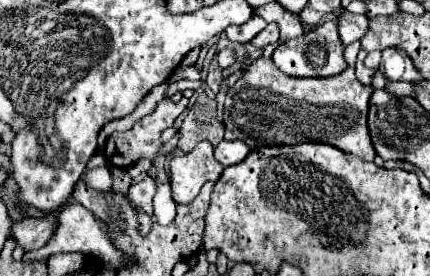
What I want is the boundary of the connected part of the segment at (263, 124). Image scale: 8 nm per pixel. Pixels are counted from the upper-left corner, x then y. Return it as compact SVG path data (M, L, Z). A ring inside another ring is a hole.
M257 59L227 93L232 94L225 99L223 113L227 141L241 139L251 149L259 145L331 143L367 161L377 157L367 127L373 87L361 85L353 67L347 67L343 75L335 75L333 79L295 79L283 75L271 59Z

